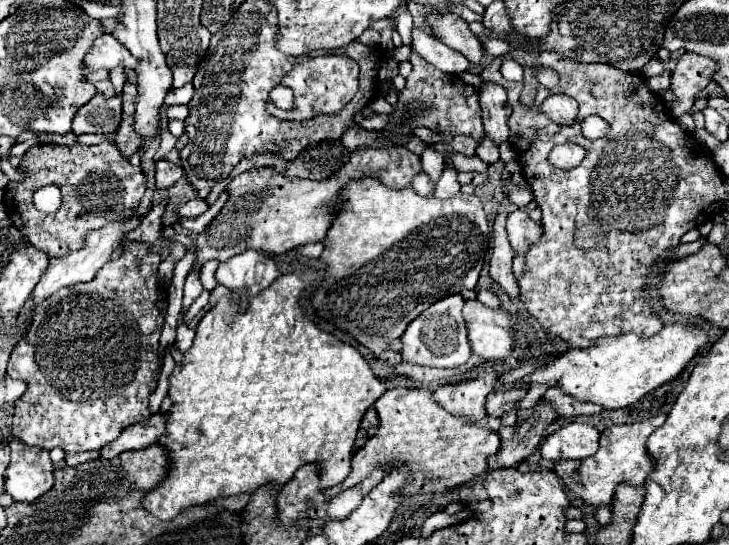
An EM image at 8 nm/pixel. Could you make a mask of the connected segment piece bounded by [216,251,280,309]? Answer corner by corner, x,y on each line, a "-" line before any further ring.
246,251
238,257
232,257
220,263
216,271
216,279
220,285
242,295
242,309
246,309
250,295
256,295
260,289
266,289
278,275
280,273
274,261
258,251

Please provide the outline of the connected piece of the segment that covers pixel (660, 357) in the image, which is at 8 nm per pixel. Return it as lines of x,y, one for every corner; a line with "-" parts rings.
668,325
650,339
628,333
600,341
596,347
570,351
546,367
530,373
524,379
524,385
552,383
558,385
562,393
578,401
596,403
604,409
624,409
634,405
646,393
672,381
706,343
708,335
692,325

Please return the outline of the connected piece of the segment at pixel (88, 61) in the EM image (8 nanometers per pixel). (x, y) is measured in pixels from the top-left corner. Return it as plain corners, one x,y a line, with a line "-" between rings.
102,33
82,59
82,65
94,71
96,69
110,71
114,67
134,69
136,63
136,59
126,47
122,47
122,43
118,43
118,39
114,39
110,33

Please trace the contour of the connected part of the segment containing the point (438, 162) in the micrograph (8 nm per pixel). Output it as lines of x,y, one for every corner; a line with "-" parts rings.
426,147
426,151
422,153
422,171
430,177
432,183
436,183
442,175
442,169
444,169
444,159
442,155
432,149
432,147

